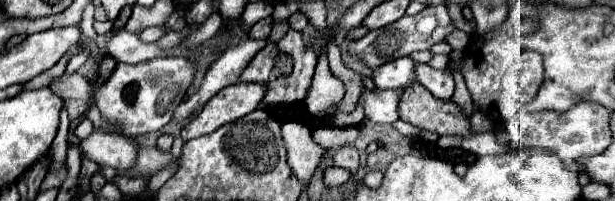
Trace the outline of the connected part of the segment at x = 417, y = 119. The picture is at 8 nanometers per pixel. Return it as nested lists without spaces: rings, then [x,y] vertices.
[[[419,83],[407,87],[401,95],[399,115],[403,121],[437,135],[471,135],[471,121],[451,99],[437,99]]]

